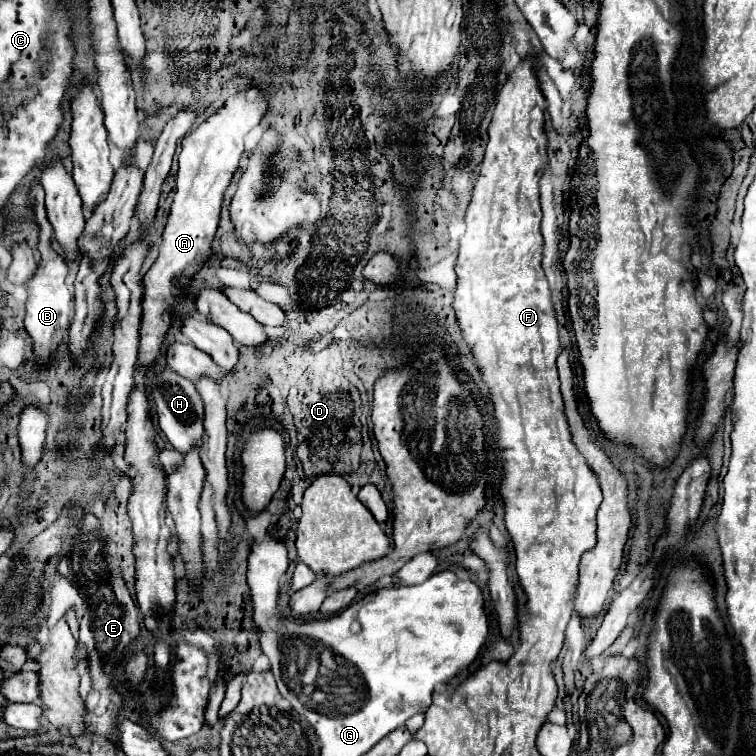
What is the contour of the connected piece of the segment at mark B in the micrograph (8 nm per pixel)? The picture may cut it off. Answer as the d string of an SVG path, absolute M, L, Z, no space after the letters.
M40 183L32 185L32 193L36 199L34 205L34 213L36 213L36 223L40 225L40 261L38 261L38 269L36 275L26 283L28 289L28 305L26 305L26 319L24 319L24 327L28 331L28 335L32 337L34 343L34 355L40 367L46 367L52 359L52 355L56 353L56 349L62 343L62 337L70 325L70 305L72 305L72 293L66 285L66 277L68 277L68 265L66 261L56 255L50 247L50 235L52 235L52 225L46 219L46 209L44 209L44 189Z

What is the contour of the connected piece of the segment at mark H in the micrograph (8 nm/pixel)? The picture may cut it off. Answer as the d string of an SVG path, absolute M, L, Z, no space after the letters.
M164 371L152 381L152 397L156 403L156 413L160 421L160 429L172 443L172 447L186 455L192 449L202 447L202 435L204 435L204 403L200 399L200 393L192 381L186 381L184 377L178 377L172 371Z

